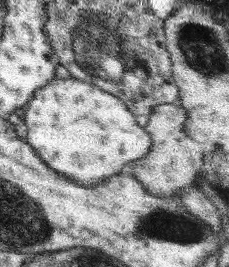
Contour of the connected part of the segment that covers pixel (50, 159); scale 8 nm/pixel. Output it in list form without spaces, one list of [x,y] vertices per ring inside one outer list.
[[[73,77],[54,79],[35,91],[25,110],[24,121],[28,129],[26,142],[51,169],[62,173],[80,186],[97,185],[112,175],[126,172],[128,166],[133,161],[145,157],[152,146],[151,136],[144,127],[135,122],[136,115],[127,109],[121,99],[96,85]]]

